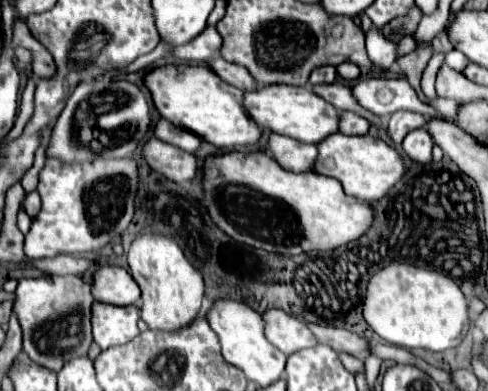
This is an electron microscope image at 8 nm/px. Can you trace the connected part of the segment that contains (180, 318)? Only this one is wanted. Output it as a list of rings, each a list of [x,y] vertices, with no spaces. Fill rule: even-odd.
[[[151,229],[141,231],[129,249],[127,261],[133,279],[141,289],[141,319],[149,329],[173,333],[175,329],[185,329],[185,325],[195,321],[203,303],[203,277],[171,237],[163,237]]]

